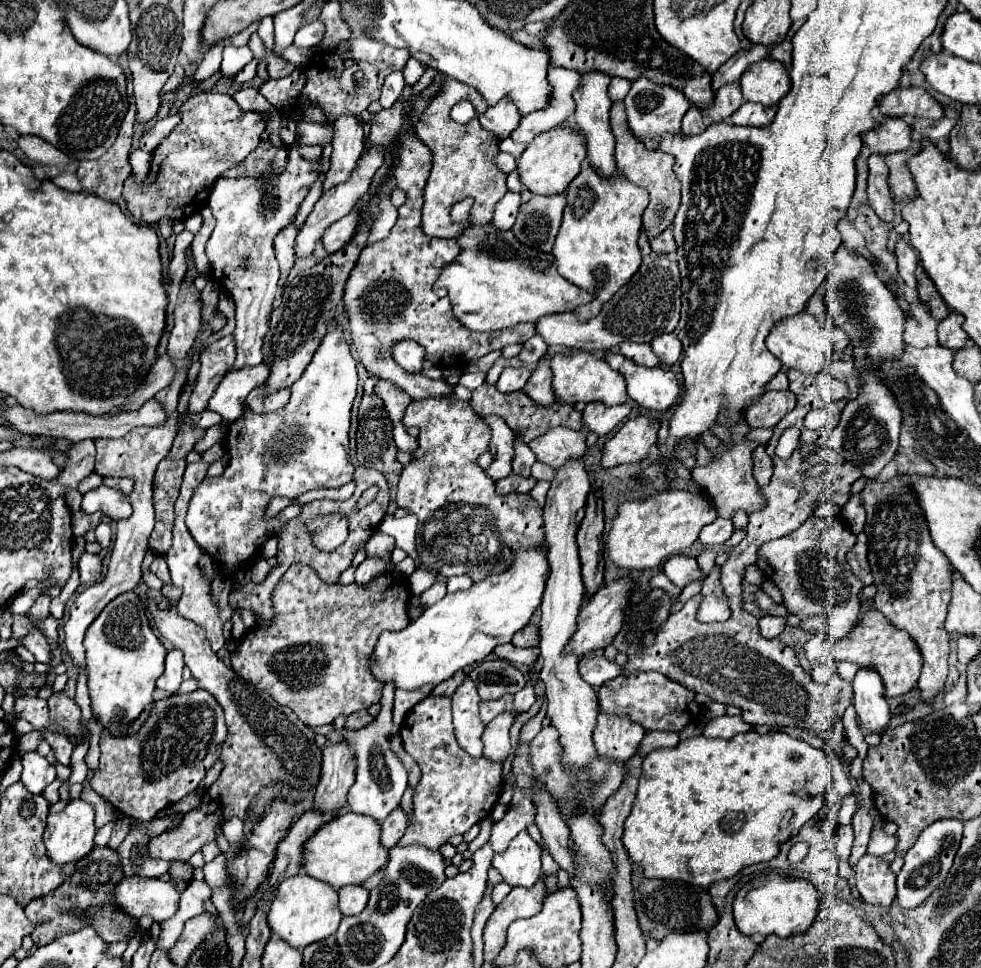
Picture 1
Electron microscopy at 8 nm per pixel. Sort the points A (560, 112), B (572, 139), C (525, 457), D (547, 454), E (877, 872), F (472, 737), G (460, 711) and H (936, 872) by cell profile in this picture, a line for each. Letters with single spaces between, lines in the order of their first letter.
A
B
C
D
E
F G
H

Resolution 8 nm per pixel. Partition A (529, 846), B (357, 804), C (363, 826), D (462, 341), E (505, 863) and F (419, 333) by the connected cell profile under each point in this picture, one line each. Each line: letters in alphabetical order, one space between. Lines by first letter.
A E
B
C
D F

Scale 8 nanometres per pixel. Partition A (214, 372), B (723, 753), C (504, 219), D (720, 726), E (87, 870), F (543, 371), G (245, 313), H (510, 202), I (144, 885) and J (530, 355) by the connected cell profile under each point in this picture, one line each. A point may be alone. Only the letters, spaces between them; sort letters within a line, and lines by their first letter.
A
B
C H
D
E
F
G
I
J

